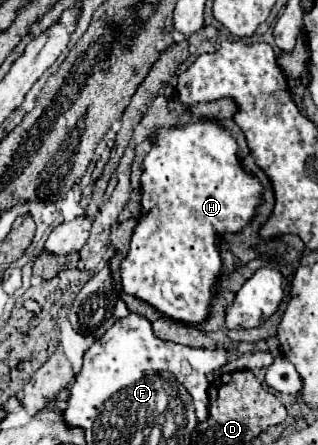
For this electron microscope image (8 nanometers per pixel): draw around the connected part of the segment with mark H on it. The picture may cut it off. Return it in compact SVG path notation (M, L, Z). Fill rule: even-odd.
M205 118L203 122L195 122L195 124L185 124L185 126L159 126L153 130L153 136L151 136L151 150L149 154L145 156L143 164L141 164L141 214L139 214L139 220L137 220L137 226L131 234L131 240L129 240L129 250L127 250L127 256L121 260L121 288L125 294L129 296L135 296L147 304L151 304L161 316L165 318L171 318L175 322L183 322L187 326L193 326L193 324L199 324L199 322L205 322L209 318L209 310L211 310L211 300L215 296L215 286L219 282L219 274L221 274L221 248L219 248L219 242L221 242L221 236L223 234L239 234L243 232L243 228L253 220L257 208L263 204L263 194L265 194L265 186L261 184L261 180L253 174L249 174L237 152L239 152L239 146L237 146L237 140L233 138L233 134L223 126L219 124L215 118Z

